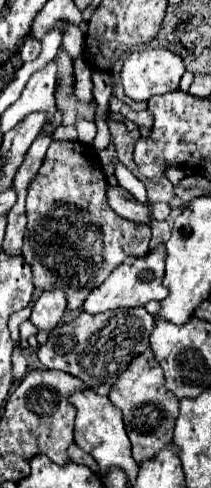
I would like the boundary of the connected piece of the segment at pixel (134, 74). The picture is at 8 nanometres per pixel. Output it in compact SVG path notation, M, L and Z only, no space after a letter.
M168 48L136 50L124 60L120 80L126 96L140 102L176 90L184 70L184 58Z

